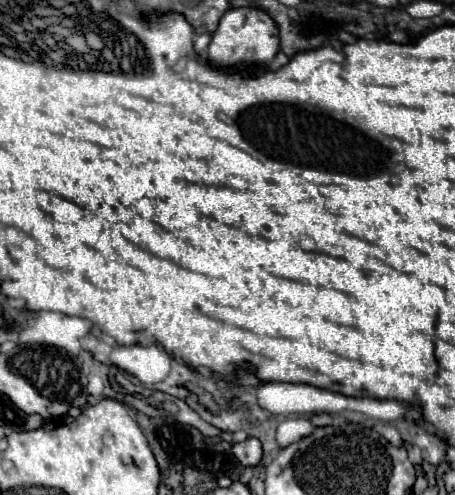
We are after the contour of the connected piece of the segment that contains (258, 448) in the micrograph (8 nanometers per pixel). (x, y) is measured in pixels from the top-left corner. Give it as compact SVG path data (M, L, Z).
M248 438L246 442L234 444L232 452L242 466L256 466L262 458L262 444L258 438Z

